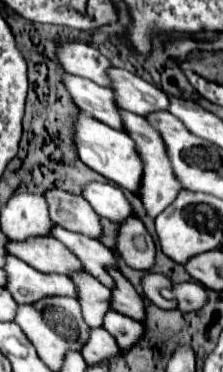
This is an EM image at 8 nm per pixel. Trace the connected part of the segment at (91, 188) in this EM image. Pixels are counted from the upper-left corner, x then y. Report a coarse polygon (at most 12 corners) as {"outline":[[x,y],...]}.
{"outline":[[88,182],[82,196],[98,216],[122,222],[132,208],[110,182]]}

